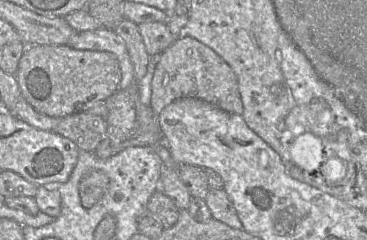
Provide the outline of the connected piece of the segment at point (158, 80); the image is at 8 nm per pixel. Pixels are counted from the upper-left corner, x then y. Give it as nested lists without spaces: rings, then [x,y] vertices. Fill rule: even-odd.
[[[189,36],[178,37],[159,55],[152,79],[151,108],[158,116],[167,105],[183,98],[196,98],[229,113],[243,113],[237,78],[231,67],[211,48]]]

